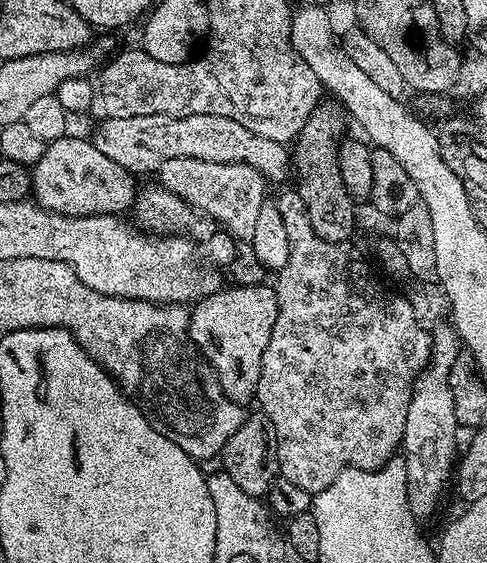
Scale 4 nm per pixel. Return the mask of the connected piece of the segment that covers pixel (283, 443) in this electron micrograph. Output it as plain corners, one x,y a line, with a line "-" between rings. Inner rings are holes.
299,191
284,192
275,197
274,202
282,213
282,222
286,226
286,235
290,238
290,262
281,268
275,277
274,287
278,298
278,318
274,322
274,330
270,334
270,342
266,346
266,354
262,354
262,374
258,378
258,390
255,403
259,411
270,418
276,431
278,442
278,462
280,475
286,477
294,486
310,493
326,490
336,476
347,468
361,468
363,471
375,471
383,467
388,460
401,451
406,430
406,412
410,410
412,387
420,377
420,371
428,367
428,359
432,357
432,338
429,329
420,325
417,309
407,295
399,296
396,292
388,292
388,288
376,277
376,272
363,260
356,256
352,260
351,243
335,244
326,242
326,238
318,238
314,234
314,226
310,226
310,214
306,210
306,202

